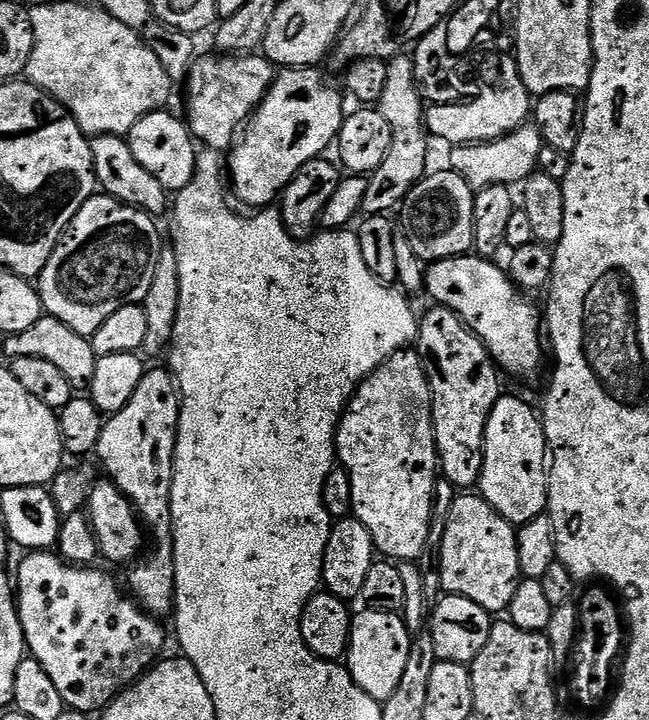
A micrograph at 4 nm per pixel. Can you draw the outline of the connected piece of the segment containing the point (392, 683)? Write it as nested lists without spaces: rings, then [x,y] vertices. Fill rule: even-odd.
[[[357,611],[352,618],[352,637],[346,653],[346,667],[354,682],[370,698],[381,702],[388,700],[406,671],[406,658],[410,658],[413,633],[408,631],[403,615],[395,612]]]

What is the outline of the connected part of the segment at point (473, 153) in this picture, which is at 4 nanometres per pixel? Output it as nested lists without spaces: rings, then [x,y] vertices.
[[[535,123],[523,124],[518,130],[506,134],[497,140],[486,140],[483,144],[461,144],[453,147],[448,156],[451,171],[462,177],[474,190],[486,186],[523,185],[524,181],[537,171],[538,154],[546,147],[542,134]]]

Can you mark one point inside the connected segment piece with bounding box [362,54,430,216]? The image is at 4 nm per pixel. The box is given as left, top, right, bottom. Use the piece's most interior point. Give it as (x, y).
(406, 162)

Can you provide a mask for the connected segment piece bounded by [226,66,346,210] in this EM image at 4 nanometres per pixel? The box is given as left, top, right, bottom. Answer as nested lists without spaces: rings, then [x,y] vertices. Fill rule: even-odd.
[[[313,66],[277,71],[264,101],[243,129],[242,139],[231,149],[232,160],[230,156],[226,164],[230,176],[232,172],[230,188],[242,203],[249,204],[249,209],[263,210],[275,205],[298,170],[311,160],[321,159],[327,153],[324,151],[337,143],[346,115],[345,97],[339,87],[324,81],[320,70]]]

